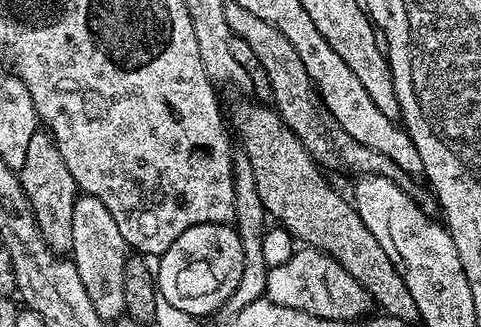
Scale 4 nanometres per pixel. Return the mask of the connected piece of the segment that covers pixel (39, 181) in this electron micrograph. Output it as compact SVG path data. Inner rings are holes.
M37 131L30 135L30 143L26 146L26 163L22 163L18 176L44 242L57 255L71 254L74 239L74 203L78 190L74 175L70 175L70 167L66 167L66 159L62 159L62 151L58 151L51 133Z

